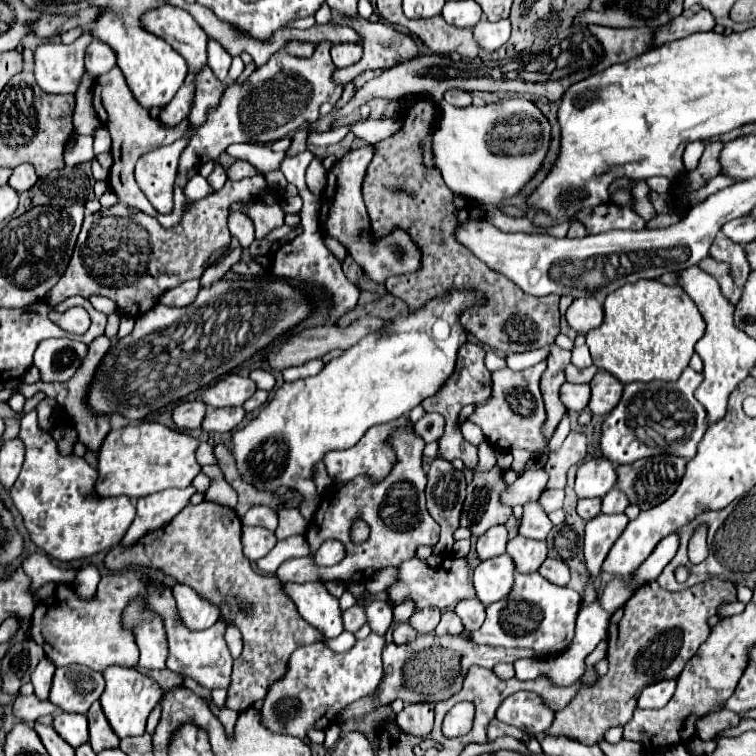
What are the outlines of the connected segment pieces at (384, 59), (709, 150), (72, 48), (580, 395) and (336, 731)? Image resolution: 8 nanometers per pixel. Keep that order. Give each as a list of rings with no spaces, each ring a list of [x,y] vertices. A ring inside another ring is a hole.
[[[337,17],[337,19],[359,31],[359,35],[361,35],[361,45],[363,45],[363,57],[361,57],[361,61],[355,63],[353,67],[337,69],[337,71],[333,73],[333,75],[335,75],[335,77],[333,77],[333,83],[347,85],[353,77],[361,75],[361,73],[367,71],[367,69],[373,69],[373,71],[375,71],[375,69],[381,69],[381,71],[385,71],[385,69],[389,69],[389,67],[395,67],[397,63],[405,63],[405,61],[409,61],[409,59],[419,57],[419,49],[417,49],[417,45],[415,45],[415,41],[413,41],[411,35],[399,33],[397,29],[393,29],[393,27],[385,25],[385,23],[369,23],[369,21],[361,19],[361,17],[357,17],[357,19],[341,19],[341,17]]]
[[[709,143],[705,147],[705,153],[699,161],[699,167],[695,171],[689,173],[689,179],[691,179],[691,187],[689,189],[699,189],[707,179],[719,175],[719,163],[717,163],[717,155],[721,151],[721,143]]]
[[[81,35],[75,43],[43,43],[35,51],[35,81],[52,94],[75,94],[83,77],[85,47],[91,43],[91,35]]]
[[[565,383],[561,387],[561,401],[569,411],[583,411],[589,403],[589,385],[573,385]]]
[[[335,723],[335,725],[331,725],[327,731],[325,731],[325,743],[323,743],[323,747],[329,751],[331,747],[335,747],[335,743],[337,743],[337,739],[339,739],[339,735],[341,735],[341,727]]]

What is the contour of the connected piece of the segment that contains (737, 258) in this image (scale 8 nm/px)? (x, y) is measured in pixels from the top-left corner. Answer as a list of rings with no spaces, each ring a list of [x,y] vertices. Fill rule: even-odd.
[[[719,235],[715,241],[713,241],[713,247],[709,251],[709,255],[717,261],[725,261],[733,267],[731,275],[733,275],[733,281],[743,287],[745,281],[747,281],[747,275],[749,275],[749,263],[747,263],[747,257],[745,257],[745,251],[743,251],[743,245],[739,243],[733,243],[731,239],[725,239],[723,235]]]

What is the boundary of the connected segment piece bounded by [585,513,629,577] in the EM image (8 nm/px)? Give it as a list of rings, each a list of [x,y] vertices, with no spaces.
[[[625,513],[621,515],[597,515],[591,521],[587,521],[585,527],[585,563],[591,573],[591,577],[597,577],[601,573],[601,563],[605,561],[611,545],[615,539],[625,531],[629,525],[629,517]]]

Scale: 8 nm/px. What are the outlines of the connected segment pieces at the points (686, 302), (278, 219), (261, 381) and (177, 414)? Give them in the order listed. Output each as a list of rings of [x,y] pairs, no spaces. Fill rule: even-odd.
[[[641,279],[637,283],[619,287],[611,295],[607,295],[605,303],[601,305],[597,299],[575,299],[565,315],[571,329],[577,333],[587,333],[587,347],[593,357],[593,365],[599,369],[611,373],[621,383],[633,383],[633,381],[677,381],[683,369],[689,365],[691,355],[695,353],[693,347],[697,339],[705,331],[705,321],[701,313],[697,311],[691,297],[681,287],[667,287],[655,279]]]
[[[253,201],[247,205],[243,205],[243,203],[233,205],[233,209],[245,209],[247,211],[247,215],[251,217],[251,221],[255,225],[255,237],[257,239],[265,239],[273,229],[281,227],[283,217],[285,217],[279,203],[265,207],[265,205],[261,205],[261,201]]]
[[[257,369],[257,371],[253,371],[249,377],[257,383],[257,389],[271,391],[271,389],[275,387],[275,379],[273,379],[273,375],[271,375],[269,371],[261,371],[261,369]]]
[[[185,401],[173,409],[173,421],[179,429],[199,429],[207,405],[203,401]]]

